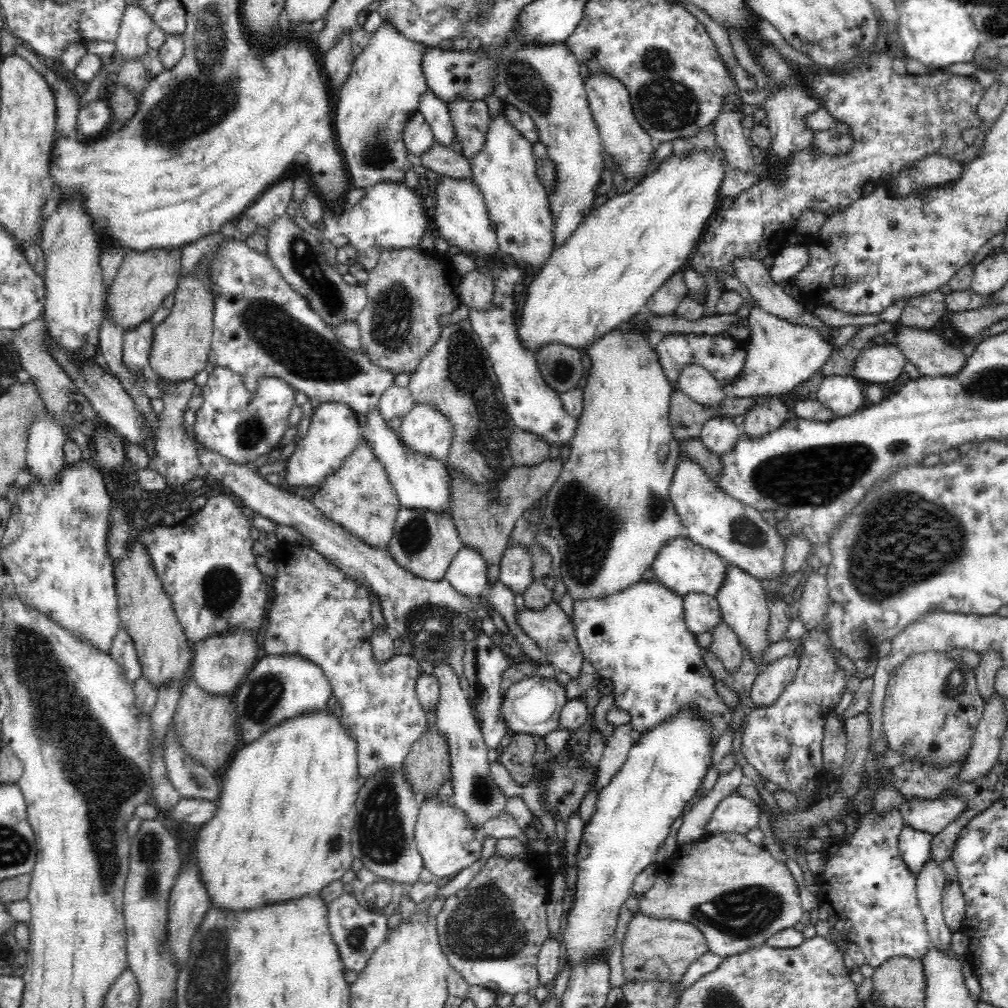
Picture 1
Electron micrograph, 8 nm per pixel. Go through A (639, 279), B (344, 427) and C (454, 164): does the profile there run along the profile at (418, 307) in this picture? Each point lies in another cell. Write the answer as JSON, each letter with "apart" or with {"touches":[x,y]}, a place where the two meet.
{"A":"apart","B":"apart","C":"apart"}

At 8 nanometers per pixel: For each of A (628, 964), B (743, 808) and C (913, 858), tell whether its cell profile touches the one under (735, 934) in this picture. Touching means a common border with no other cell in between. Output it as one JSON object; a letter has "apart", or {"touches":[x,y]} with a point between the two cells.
{"A":{"touches":[678,920]},"B":{"touches":[722,832]},"C":"apart"}

